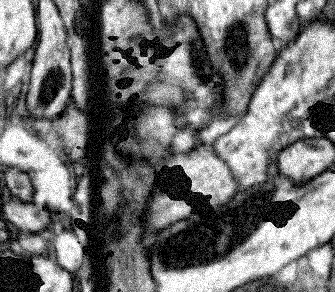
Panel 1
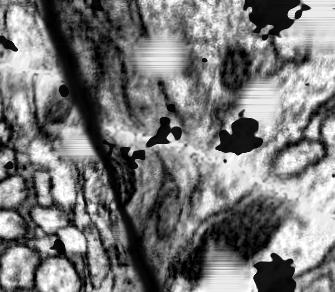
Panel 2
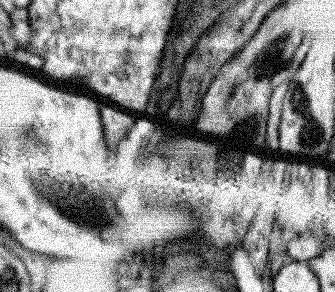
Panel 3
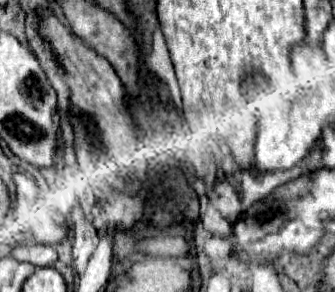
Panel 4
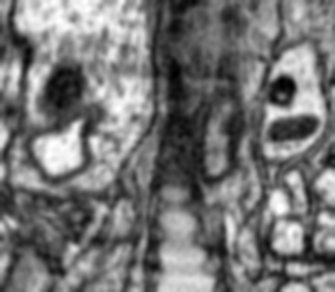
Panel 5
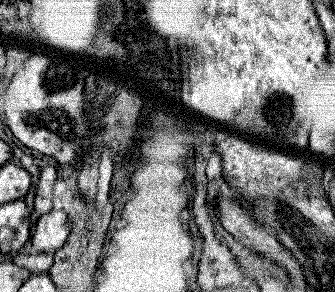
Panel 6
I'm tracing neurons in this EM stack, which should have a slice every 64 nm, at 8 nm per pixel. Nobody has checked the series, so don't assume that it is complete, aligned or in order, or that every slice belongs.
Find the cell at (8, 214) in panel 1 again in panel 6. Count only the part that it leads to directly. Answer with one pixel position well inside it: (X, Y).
(51, 232)

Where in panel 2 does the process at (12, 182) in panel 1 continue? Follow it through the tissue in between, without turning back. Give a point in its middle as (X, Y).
(43, 183)

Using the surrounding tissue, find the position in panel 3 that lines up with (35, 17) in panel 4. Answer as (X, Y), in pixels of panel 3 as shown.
(293, 24)

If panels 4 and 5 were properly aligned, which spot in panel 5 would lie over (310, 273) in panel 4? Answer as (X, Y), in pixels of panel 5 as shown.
(40, 274)

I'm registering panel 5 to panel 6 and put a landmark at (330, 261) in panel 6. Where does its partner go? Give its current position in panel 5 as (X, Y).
(30, 280)

